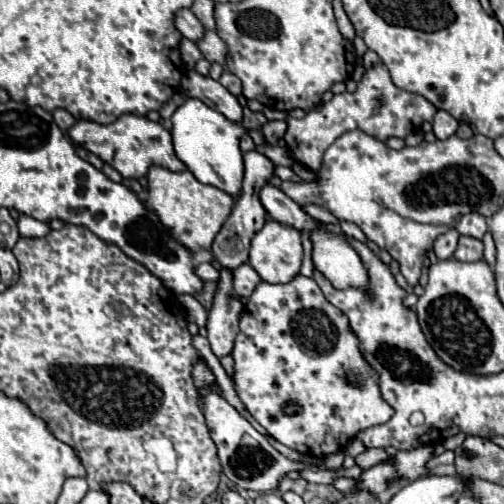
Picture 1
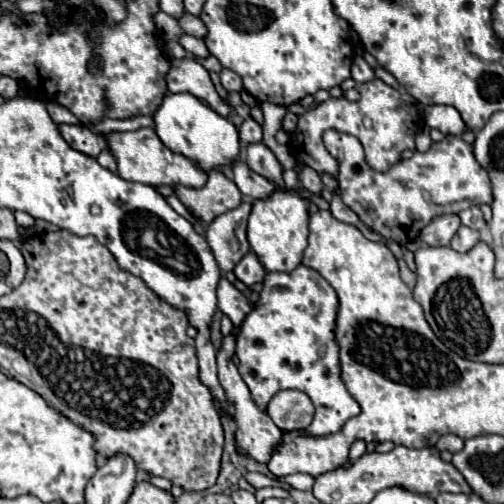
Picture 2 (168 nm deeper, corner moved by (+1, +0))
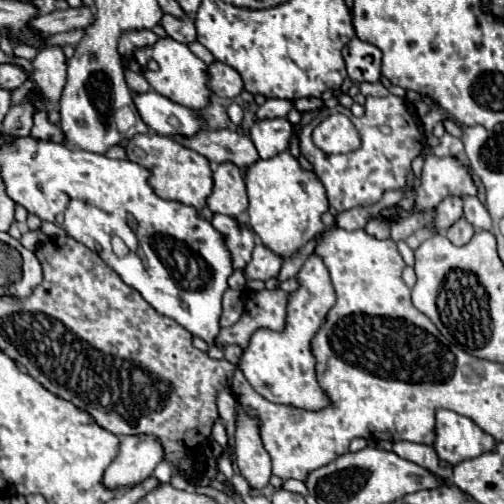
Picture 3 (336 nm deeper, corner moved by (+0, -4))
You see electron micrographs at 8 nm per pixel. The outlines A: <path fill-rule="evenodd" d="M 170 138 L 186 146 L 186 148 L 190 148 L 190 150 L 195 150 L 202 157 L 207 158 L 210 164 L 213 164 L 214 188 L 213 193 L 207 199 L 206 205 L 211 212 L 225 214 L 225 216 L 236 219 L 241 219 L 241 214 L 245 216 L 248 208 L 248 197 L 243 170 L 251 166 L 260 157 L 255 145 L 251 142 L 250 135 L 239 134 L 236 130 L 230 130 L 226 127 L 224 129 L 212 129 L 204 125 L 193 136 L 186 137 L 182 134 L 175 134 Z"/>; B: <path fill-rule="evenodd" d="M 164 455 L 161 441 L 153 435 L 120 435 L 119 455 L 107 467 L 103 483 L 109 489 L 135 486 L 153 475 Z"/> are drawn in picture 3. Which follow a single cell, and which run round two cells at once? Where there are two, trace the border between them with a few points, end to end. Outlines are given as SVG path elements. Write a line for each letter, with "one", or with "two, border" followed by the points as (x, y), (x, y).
A: two, border (213, 166), (223, 161), (232, 161), (242, 170)
B: one

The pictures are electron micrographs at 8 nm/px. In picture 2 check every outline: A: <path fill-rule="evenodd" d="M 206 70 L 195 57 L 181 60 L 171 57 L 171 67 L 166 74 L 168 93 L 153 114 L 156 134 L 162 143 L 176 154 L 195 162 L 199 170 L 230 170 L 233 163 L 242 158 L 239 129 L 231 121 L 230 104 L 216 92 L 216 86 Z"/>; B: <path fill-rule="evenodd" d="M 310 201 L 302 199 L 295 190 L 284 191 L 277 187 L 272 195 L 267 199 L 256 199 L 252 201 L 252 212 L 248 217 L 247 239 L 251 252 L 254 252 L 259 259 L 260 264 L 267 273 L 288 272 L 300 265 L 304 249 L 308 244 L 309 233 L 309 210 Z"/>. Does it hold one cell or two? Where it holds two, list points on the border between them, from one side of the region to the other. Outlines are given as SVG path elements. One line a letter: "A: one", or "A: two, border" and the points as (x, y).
A: two, border (168, 93), (191, 93), (221, 115), (230, 119)
B: one

